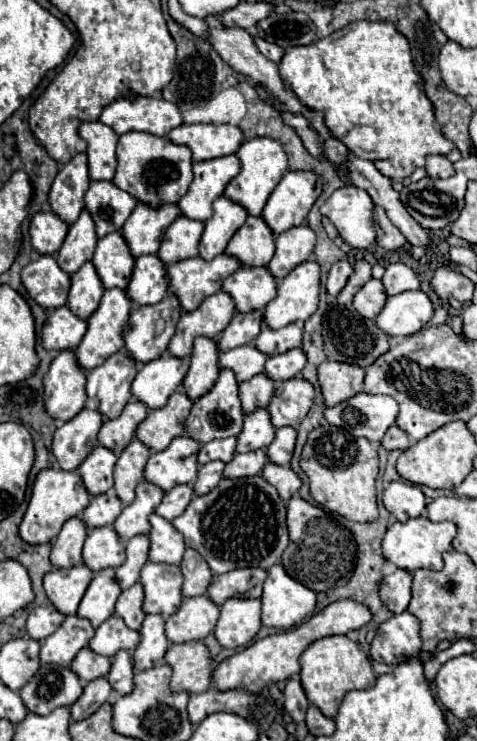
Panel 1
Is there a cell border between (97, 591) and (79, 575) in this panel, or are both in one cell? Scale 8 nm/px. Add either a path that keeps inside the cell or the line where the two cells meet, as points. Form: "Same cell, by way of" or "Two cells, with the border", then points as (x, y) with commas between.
Two cells, with the border (77, 615), (78, 606), (95, 573)

